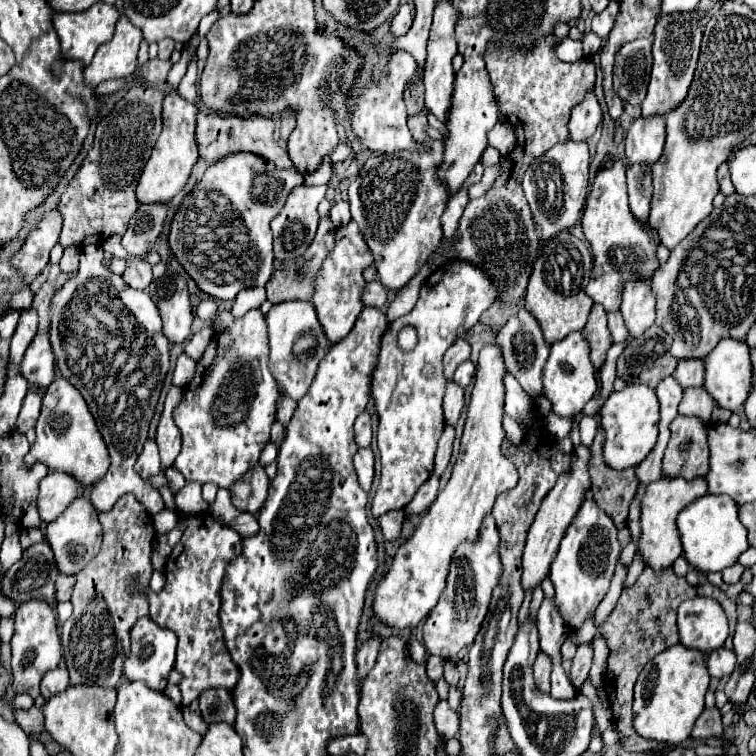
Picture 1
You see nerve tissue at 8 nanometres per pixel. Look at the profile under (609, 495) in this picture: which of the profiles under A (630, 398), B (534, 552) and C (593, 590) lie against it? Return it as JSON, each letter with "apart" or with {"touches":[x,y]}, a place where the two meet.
{"A":{"touches":[603,452]},"B":{"touches":[589,467]},"C":{"touches":[606,513]}}

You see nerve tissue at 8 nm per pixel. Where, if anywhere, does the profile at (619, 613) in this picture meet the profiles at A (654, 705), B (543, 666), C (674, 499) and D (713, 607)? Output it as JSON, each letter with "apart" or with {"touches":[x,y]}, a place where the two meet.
{"A":{"touches":[633,699]},"B":"apart","C":{"touches":[658,572]},"D":{"touches":[677,615]}}

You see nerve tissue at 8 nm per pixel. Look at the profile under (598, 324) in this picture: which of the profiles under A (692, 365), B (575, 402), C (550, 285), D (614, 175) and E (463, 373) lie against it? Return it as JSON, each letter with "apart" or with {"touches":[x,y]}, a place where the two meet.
{"A":"apart","B":{"touches":[589,349]},"C":{"touches":[587,317]},"D":{"touches":[602,306]},"E":"apart"}

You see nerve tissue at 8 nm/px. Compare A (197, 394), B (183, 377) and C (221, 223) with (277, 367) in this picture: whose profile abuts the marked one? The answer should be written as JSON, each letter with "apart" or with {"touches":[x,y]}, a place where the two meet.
{"A":{"touches":[268,356]},"B":"apart","C":"apart"}

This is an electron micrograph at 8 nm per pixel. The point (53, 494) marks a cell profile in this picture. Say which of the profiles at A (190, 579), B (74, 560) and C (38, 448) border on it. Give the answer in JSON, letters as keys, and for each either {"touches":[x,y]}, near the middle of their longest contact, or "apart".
{"A":"apart","B":{"touches":[66,508]},"C":{"touches":[70,475]}}

